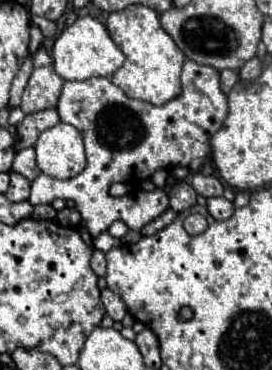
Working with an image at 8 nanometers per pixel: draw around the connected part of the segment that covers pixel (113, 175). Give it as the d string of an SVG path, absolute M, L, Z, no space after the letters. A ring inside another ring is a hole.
M194 60L184 62L182 70L182 94L168 104L154 106L150 102L128 98L108 78L88 78L82 82L64 82L58 114L62 122L76 126L84 134L86 144L86 168L68 180L56 180L40 174L32 182L30 202L34 206L50 204L54 198L72 200L82 214L82 224L92 238L106 232L112 222L122 220L130 230L140 230L156 216L170 208L164 190L138 190L114 198L108 194L114 182L126 182L130 178L150 178L160 168L188 166L196 172L208 158L208 140L228 114L226 94L220 88L220 70L202 66ZM106 108L114 112L106 114Z

